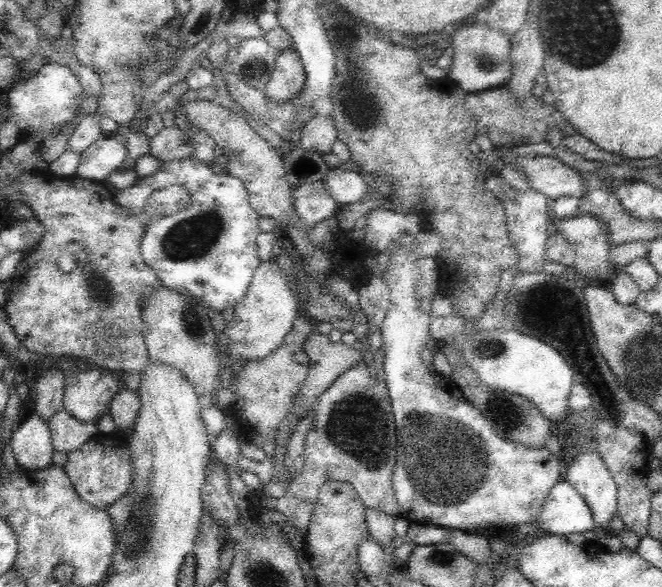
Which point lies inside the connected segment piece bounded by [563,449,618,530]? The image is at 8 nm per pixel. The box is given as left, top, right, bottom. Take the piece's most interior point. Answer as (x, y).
(587, 473)

